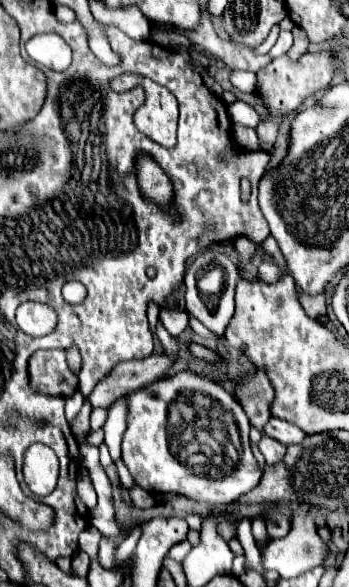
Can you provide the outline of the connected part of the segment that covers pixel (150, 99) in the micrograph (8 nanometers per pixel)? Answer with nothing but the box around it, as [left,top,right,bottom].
[129,76,179,148]

